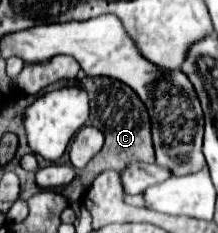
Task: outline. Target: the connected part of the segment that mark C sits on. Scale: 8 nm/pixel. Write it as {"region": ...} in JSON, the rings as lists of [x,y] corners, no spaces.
{"region":[[[85,77],[79,81],[89,93],[91,99],[91,115],[87,125],[97,127],[105,135],[105,149],[101,155],[105,155],[105,167],[121,171],[131,161],[145,161],[153,163],[153,143],[151,143],[151,123],[147,109],[143,107],[141,99],[127,87],[125,83],[119,83],[117,79],[107,77]]]}

